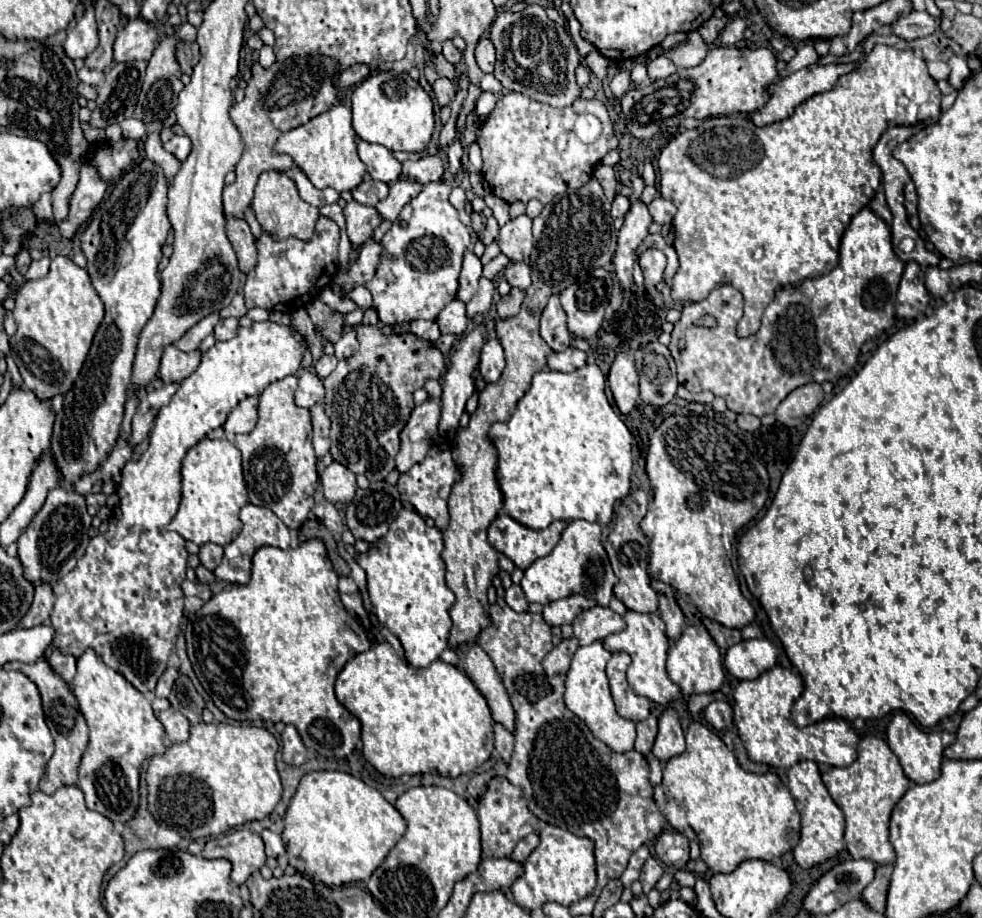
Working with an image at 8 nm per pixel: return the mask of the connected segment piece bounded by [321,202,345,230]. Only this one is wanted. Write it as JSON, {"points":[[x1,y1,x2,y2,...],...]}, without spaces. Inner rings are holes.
{"points":[[335,202,335,204,327,204,327,212,321,212,323,216,331,218,341,230,345,230,345,218,343,218,343,208]]}

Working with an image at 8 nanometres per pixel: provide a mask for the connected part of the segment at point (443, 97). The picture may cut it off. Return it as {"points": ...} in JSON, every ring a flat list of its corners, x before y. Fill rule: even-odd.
{"points":[[439,78,439,80,435,80,435,84,433,84,433,92,435,92,435,96,437,96,439,106,445,106,445,104,451,104,451,100,455,98,457,86,455,86,455,82,449,80,449,78]]}

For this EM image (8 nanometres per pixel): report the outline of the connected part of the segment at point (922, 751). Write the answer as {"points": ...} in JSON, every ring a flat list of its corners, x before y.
{"points":[[897,712,891,718,891,724,887,728,887,744,899,758,899,764,905,772,905,776,915,782,915,784,925,784,935,778,939,778,941,772,941,760,943,760,943,750,955,741,953,734,943,732,924,732,915,726,915,722,905,714]]}

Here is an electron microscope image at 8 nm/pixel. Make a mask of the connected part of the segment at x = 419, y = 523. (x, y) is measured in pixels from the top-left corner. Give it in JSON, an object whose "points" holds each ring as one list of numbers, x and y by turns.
{"points":[[403,510,387,536,379,538,367,552,353,556,367,572,367,592,379,622,401,640,405,658,415,668,429,666,447,648,449,608,455,602,455,594,445,584,447,568,441,552,443,534,435,526,429,528,415,510]]}

